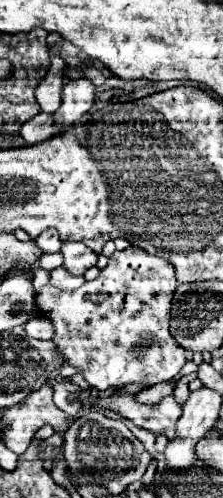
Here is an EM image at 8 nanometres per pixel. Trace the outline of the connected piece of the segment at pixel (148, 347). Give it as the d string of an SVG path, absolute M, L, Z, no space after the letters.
M129 246L123 252L113 252L109 264L95 280L85 282L81 288L71 292L59 290L55 286L43 286L35 302L41 316L45 316L53 324L53 342L55 346L59 346L63 360L81 370L89 386L105 392L111 386L127 386L133 382L151 386L157 382L173 380L179 374L181 366L185 364L185 350L175 342L175 338L171 338L169 332L169 312L175 288L175 270L167 260L155 258L137 246Z

